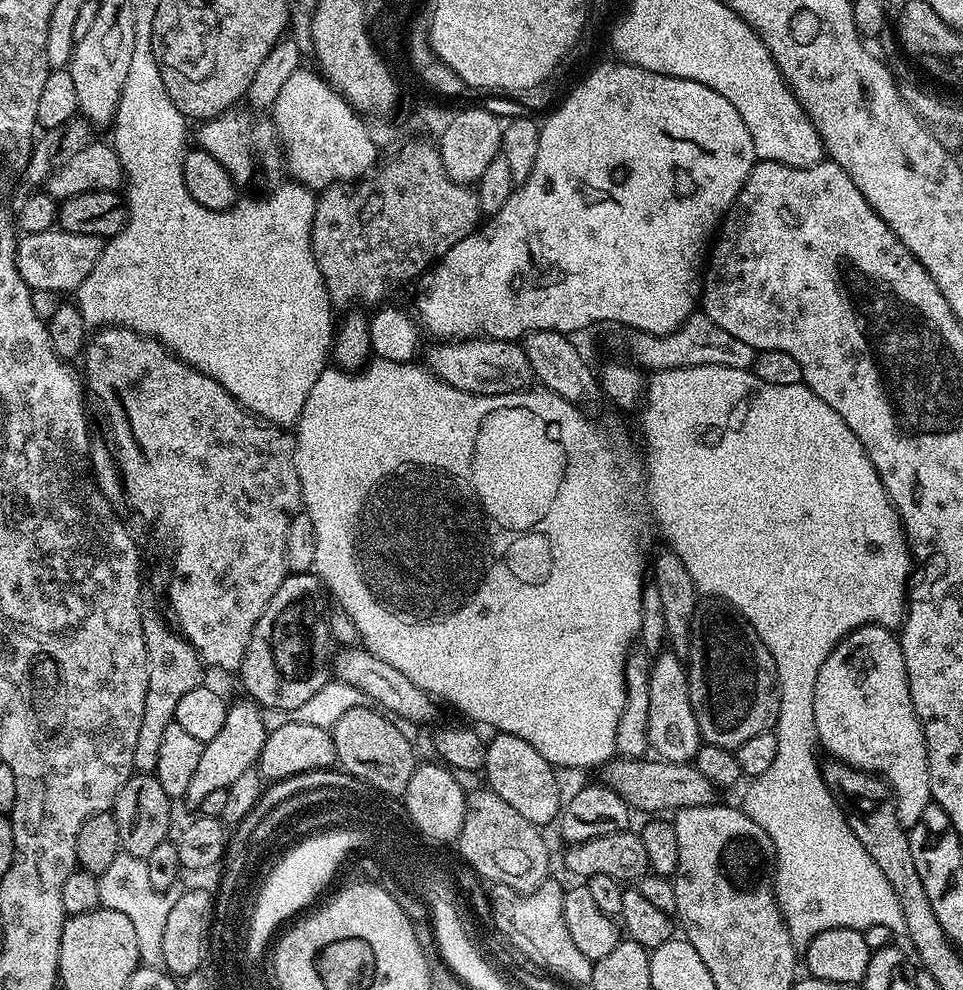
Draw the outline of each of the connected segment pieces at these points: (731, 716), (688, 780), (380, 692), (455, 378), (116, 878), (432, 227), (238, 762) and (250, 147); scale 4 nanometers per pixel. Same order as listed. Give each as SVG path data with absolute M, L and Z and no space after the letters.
M712 598L697 603L686 671L690 706L694 706L694 718L703 743L734 750L742 746L746 738L775 729L780 689L776 686L774 658L743 616L723 600Z
M613 758L603 765L603 783L607 784L610 790L614 790L621 796L629 809L640 812L652 812L648 814L675 814L681 808L707 808L717 803L716 796L718 790L710 780L702 775L702 770L698 770L695 763L670 762L659 758Z
M365 647L344 648L335 653L334 656L334 676L335 679L346 682L354 686L354 690L362 690L362 694L374 698L376 708L387 714L389 717L397 716L406 718L410 722L421 726L432 716L432 711L438 707L437 701L429 696L426 690L414 686L406 674L401 674L395 666L390 666L390 662L382 662L373 652Z
M473 338L436 342L433 345L426 361L428 371L463 392L475 396L497 396L503 392L523 392L533 383L530 358L526 358L523 343Z
M121 851L110 866L98 876L98 898L101 908L118 910L118 914L126 914L134 925L134 934L138 934L138 954L140 962L146 968L163 969L162 933L166 931L166 918L170 914L174 896L171 891L156 892L150 882L143 856L135 856Z
M412 138L400 144L385 164L383 161L367 178L353 183L349 192L347 187L333 186L319 193L312 223L312 253L333 309L352 310L364 306L360 304L383 305L395 288L423 277L450 246L462 242L462 238L476 231L481 223L482 213L475 191L469 185L451 180L442 166L439 147L424 140L427 139Z
M241 698L240 701L229 703L226 723L218 730L215 738L210 738L204 744L202 758L198 758L198 767L190 778L190 786L186 797L187 803L199 806L202 798L206 798L214 790L228 788L237 781L239 776L253 769L262 754L262 746L269 732L264 728L264 712L259 704Z
M229 110L215 116L213 120L203 121L196 132L195 143L206 154L210 154L218 160L224 169L232 175L232 179L237 185L244 186L255 178L256 172L265 172L266 175L272 176L276 171L282 168L282 149L280 146L280 136L276 133L275 126L272 125L271 119L267 115L257 114L255 111L236 112L240 110Z

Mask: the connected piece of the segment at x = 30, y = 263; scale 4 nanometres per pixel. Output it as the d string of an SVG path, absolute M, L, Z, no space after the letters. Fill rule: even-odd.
M53 230L42 234L25 233L16 248L16 265L19 274L32 291L46 290L63 294L74 292L86 280L101 254L104 242L96 235L70 234L63 230Z

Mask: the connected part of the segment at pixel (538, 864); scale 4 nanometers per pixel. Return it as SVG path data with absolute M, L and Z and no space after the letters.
M487 786L467 793L464 801L466 814L458 837L458 855L465 865L485 881L505 884L516 894L532 892L549 879L548 844L537 825L526 822L522 814L517 814Z

